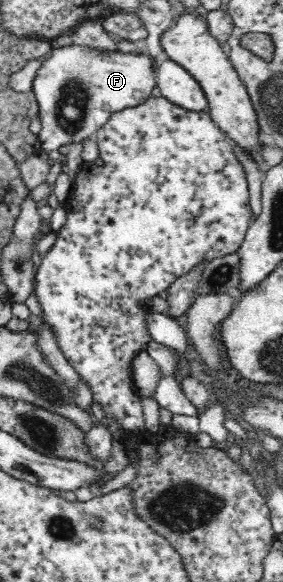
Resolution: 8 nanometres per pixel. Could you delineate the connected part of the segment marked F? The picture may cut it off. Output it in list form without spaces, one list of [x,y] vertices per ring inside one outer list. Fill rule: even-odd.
[[[81,44],[51,48],[42,58],[32,89],[39,104],[38,115],[42,127],[37,134],[42,151],[48,155],[58,151],[61,145],[79,143],[82,139],[94,137],[112,113],[145,103],[152,96],[153,89],[158,87],[155,64],[155,58],[149,56],[147,51],[102,50]]]

